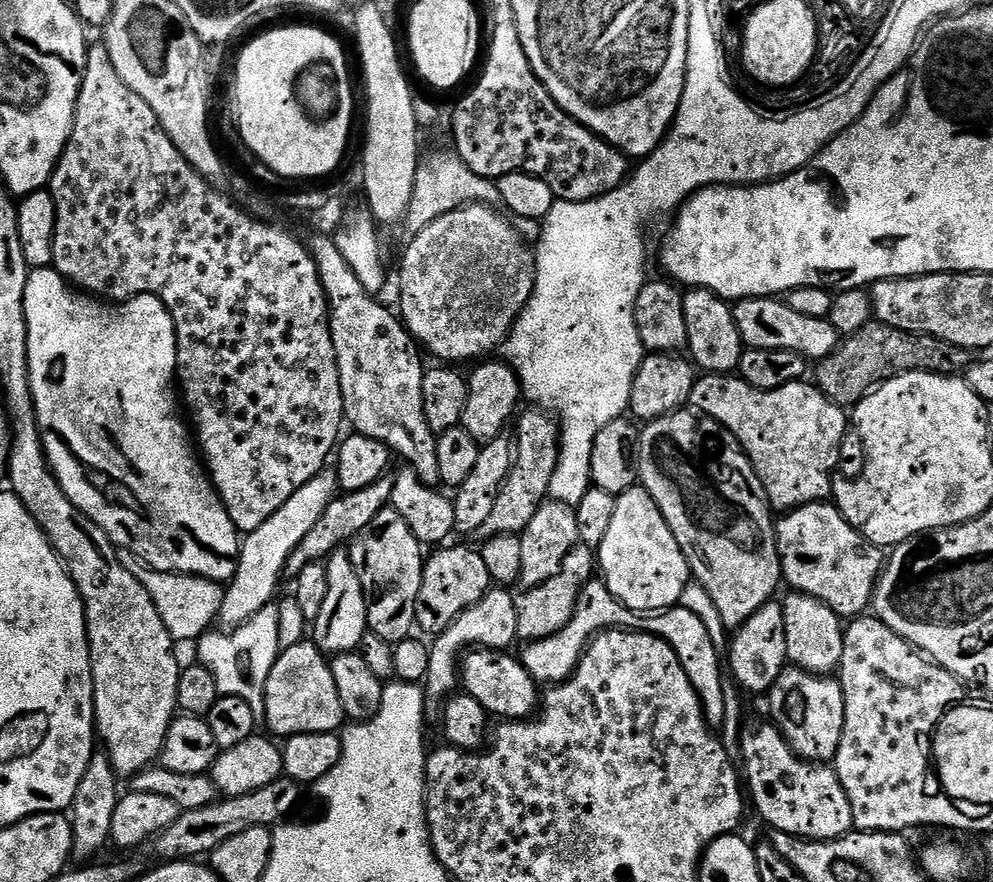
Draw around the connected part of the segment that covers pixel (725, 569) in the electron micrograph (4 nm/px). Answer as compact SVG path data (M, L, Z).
M692 410L672 412L670 415L663 416L657 420L649 420L643 425L640 433L640 474L638 480L642 487L648 491L650 498L654 498L654 502L658 506L662 518L666 518L666 522L674 534L674 538L678 542L682 554L688 560L688 571L691 579L703 586L706 594L710 594L710 599L714 602L714 606L718 606L718 614L722 618L725 629L735 630L740 628L754 613L762 610L762 606L770 603L773 597L775 597L772 595L779 588L782 588L780 555L776 549L774 516L771 516L773 513L770 511L766 490L762 486L762 482L758 478L754 466L749 462L747 454L741 450L740 443L734 438L734 434L726 431L717 420L711 420L709 416L697 414Z

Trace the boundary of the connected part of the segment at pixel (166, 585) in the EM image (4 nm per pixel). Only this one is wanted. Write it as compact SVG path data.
M120 550L117 551L116 557L122 566L126 566L126 570L130 570L130 574L134 574L134 578L138 578L146 594L150 594L173 641L199 641L200 637L213 627L224 597L224 588L217 581L207 580L201 576L186 576L182 572L157 572L155 568L150 567L145 560L138 559L132 552Z

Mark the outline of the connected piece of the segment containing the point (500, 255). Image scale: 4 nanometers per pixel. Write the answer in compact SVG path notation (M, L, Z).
M465 204L435 218L417 236L407 241L408 249L400 260L398 315L417 345L425 353L433 352L440 359L437 361L476 362L487 354L495 353L492 351L503 345L532 297L536 285L536 253L513 228L513 221L507 215L499 216L496 211L495 207L487 204Z

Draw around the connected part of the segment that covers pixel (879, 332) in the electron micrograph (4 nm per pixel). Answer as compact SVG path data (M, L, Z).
M873 322L862 326L862 330L843 337L836 349L815 365L814 383L834 403L855 406L873 388L879 388L896 376L907 372L936 372L940 376L960 376L967 373L973 360L973 353L969 349L954 346L942 338Z

